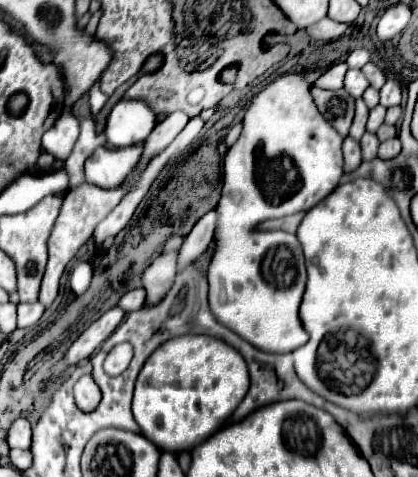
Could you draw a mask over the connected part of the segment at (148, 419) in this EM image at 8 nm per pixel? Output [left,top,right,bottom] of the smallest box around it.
[133,335,249,451]

